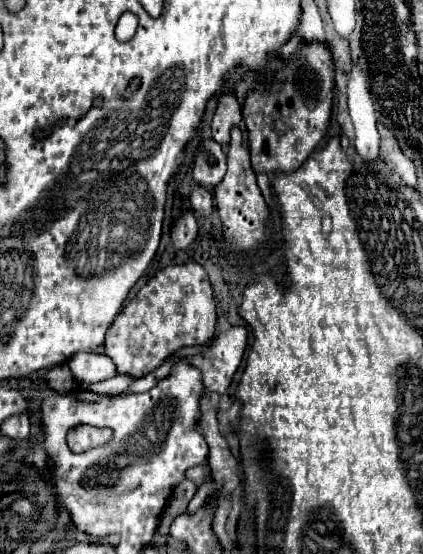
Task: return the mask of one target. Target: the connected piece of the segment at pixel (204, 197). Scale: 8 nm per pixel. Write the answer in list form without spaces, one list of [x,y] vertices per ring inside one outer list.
[[[195,186],[191,190],[191,196],[189,196],[189,202],[191,202],[191,208],[201,214],[201,216],[209,216],[213,212],[213,196],[209,190],[205,190],[203,186]]]

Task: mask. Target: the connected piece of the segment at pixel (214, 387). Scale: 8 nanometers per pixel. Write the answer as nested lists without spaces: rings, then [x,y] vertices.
[[[233,326],[225,332],[219,332],[219,336],[209,344],[205,352],[183,360],[187,360],[201,372],[201,382],[205,390],[223,394],[243,360],[245,348],[247,330],[243,326]]]

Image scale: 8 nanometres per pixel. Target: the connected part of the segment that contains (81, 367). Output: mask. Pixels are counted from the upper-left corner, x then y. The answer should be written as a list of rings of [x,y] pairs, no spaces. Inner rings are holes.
[[[77,352],[69,360],[69,368],[79,384],[101,382],[115,376],[115,364],[105,354],[95,352]]]

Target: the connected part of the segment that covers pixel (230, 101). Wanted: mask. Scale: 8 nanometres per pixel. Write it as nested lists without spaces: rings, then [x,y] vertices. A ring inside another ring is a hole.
[[[221,94],[219,102],[217,102],[217,110],[211,122],[213,128],[213,138],[225,146],[229,140],[229,130],[233,126],[237,126],[237,122],[241,122],[241,106],[237,102],[237,98],[233,94]]]

